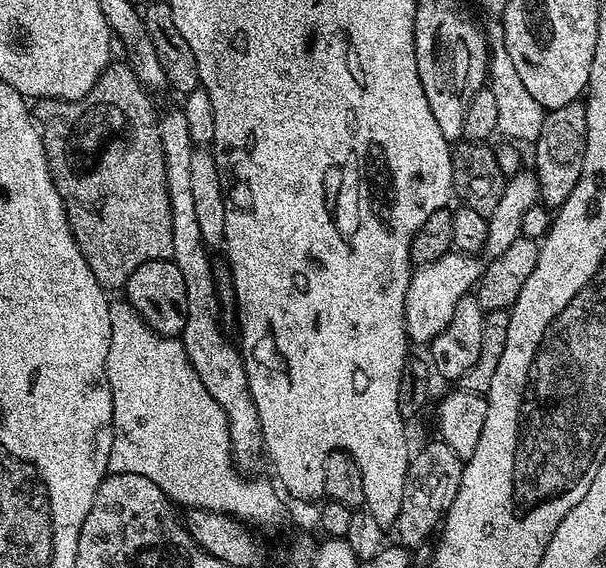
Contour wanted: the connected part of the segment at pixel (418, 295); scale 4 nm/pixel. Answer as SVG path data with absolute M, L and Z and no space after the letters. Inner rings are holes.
M460 252L456 258L456 274L444 274L439 266L439 261L428 260L425 266L420 266L411 271L408 280L408 297L404 307L404 325L408 331L408 337L413 343L431 343L433 338L439 336L450 324L454 316L454 308L467 297L477 285L482 273L480 264L473 259L473 255Z

